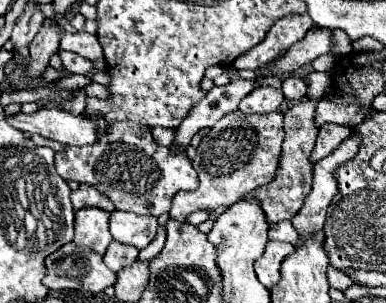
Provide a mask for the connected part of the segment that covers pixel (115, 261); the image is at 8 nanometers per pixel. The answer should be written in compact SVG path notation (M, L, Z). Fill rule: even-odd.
M110 243L110 247L104 253L104 263L108 269L112 269L114 273L118 273L120 269L132 265L138 257L138 249L136 247L126 247L122 243Z

